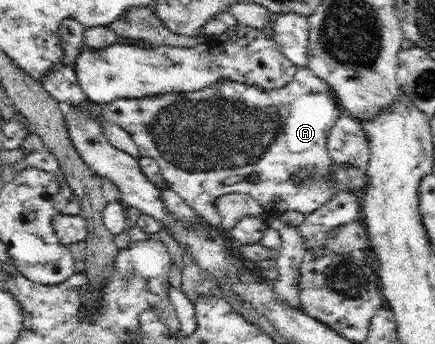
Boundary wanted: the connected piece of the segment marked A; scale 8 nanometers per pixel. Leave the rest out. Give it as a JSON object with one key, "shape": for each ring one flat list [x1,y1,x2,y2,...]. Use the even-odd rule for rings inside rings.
{"shape":[[306,65,299,67,294,74,294,77,283,88,264,90,260,86,246,85,242,82,234,80,220,80,214,83,213,86,205,87,204,89,191,92,174,92,158,94,157,96,148,96,141,98,118,98,112,102,103,104,105,113,114,123,117,123,124,131,127,131,134,143,138,146,139,157,152,157,159,165,162,177,168,188,173,189,194,211,200,216,203,224,209,227,219,228,220,216,218,208,216,208,216,199,222,197,224,193,244,193,253,197,262,207,264,215,274,215,280,218,283,212,298,211,302,214,310,214,318,207,322,207,334,194,332,190,332,182,328,180,328,173,332,171,332,165,335,161,330,157,327,148,327,139,336,123,336,120,345,112,332,93,331,87,323,79,316,77,314,72],[292,176,301,179,297,184,292,180]]}

